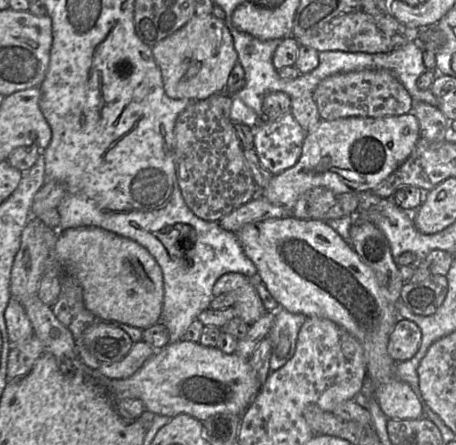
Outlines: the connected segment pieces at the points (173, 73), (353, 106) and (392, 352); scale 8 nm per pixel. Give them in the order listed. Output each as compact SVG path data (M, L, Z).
M194 15L181 29L151 49L165 93L172 99L199 101L225 92L229 74L238 63L233 37L225 21L214 15Z
M365 69L337 73L324 78L313 91L319 117L322 121L344 117L387 117L407 114L412 98L392 72L385 69Z
M405 319L398 320L390 334L388 353L396 362L411 359L419 350L421 332L413 322Z

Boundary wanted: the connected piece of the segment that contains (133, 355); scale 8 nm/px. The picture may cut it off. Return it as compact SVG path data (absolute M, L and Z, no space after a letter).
M143 340L136 342L123 359L112 364L101 364L98 371L106 379L127 379L136 373L155 351Z

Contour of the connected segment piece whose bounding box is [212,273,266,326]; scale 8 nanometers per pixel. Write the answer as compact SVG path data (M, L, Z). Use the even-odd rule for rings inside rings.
M227 273L220 276L213 285L212 293L218 296L231 293L235 296L233 308L236 317L248 326L266 313L266 309L257 293L254 280L243 274Z

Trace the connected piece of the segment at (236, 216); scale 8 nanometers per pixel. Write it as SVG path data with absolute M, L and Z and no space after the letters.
M257 195L251 201L222 217L218 224L222 229L235 233L245 224L282 218L288 215L291 215L291 213L283 207L271 204Z

